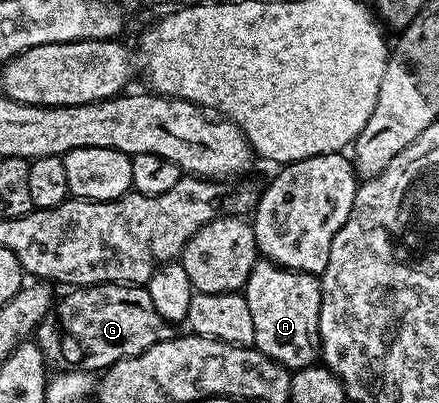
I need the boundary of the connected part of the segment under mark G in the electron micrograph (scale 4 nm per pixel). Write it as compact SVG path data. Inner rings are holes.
M97 283L93 287L79 287L70 290L70 295L65 295L56 300L55 306L46 315L44 321L37 326L35 332L35 342L41 347L41 352L45 354L46 360L50 364L58 363L56 366L61 369L80 369L90 373L104 372L106 367L115 365L119 361L123 361L127 357L135 357L139 353L143 353L147 349L151 349L151 345L155 345L159 341L167 338L167 324L163 317L159 317L159 309L155 309L155 301L151 301L151 293L148 286L134 285L131 283Z

